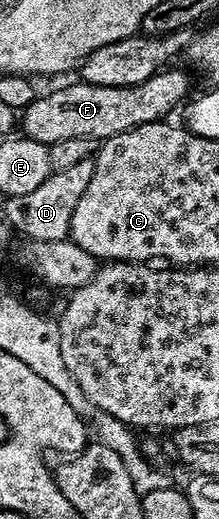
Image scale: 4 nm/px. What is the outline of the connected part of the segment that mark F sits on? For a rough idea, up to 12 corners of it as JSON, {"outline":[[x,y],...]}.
{"outline":[[186,74],[137,86],[76,82],[22,109],[22,135],[46,145],[102,142],[170,117]]}

